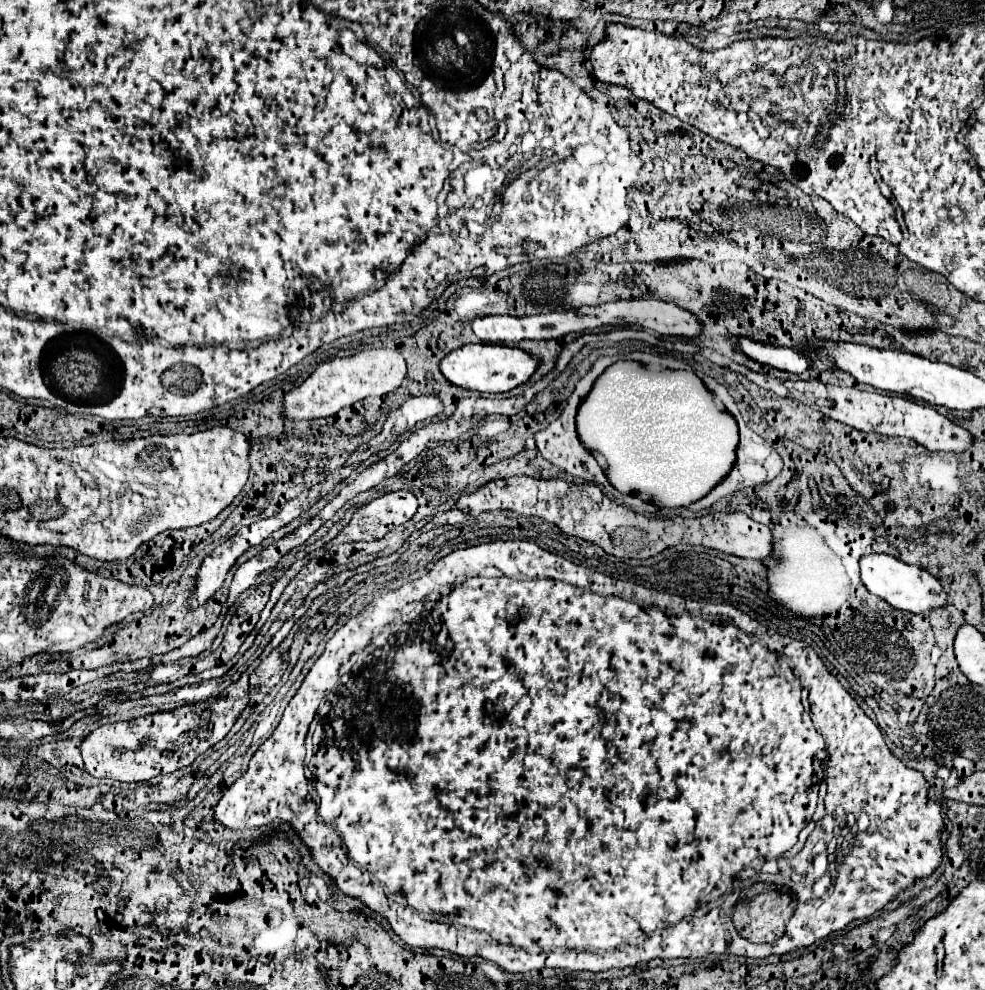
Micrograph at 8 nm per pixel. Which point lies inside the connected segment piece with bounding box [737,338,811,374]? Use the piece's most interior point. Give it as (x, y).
(788, 359)

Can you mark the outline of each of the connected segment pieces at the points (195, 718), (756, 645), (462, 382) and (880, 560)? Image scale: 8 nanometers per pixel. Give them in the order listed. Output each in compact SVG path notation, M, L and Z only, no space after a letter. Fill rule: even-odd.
M237 680L225 690L223 700L189 704L175 708L173 712L155 712L135 720L99 726L87 734L81 744L85 770L95 778L119 782L143 782L159 774L171 774L189 766L199 754L223 740L247 704L249 680Z
M493 540L465 548L465 550L455 550L455 552L451 552L437 560L429 574L425 574L423 578L419 578L415 582L409 582L409 584L405 584L405 586L401 586L401 588L397 588L397 590L393 590L385 596L375 598L365 610L361 610L355 618L351 618L345 626L341 626L333 634L333 638L327 642L323 654L319 656L319 660L311 666L309 674L305 676L301 688L297 690L297 694L293 696L289 706L285 708L283 718L281 718L279 726L275 728L275 732L271 734L271 738L267 738L259 746L259 750L255 752L255 756L249 762L247 772L233 782L233 786L223 794L223 798L215 806L215 820L219 824L223 824L225 828L229 828L229 830L257 828L257 826L269 824L271 820L277 820L277 818L283 818L283 820L291 822L291 826L293 826L293 830L297 830L299 838L311 848L313 860L323 868L323 872L327 872L337 882L339 890L343 890L347 896L359 898L373 912L387 918L391 928L401 936L401 940L405 944L409 944L412 948L436 948L435 940L444 940L449 941L449 948L445 951L463 956L463 958L481 956L485 960L495 962L497 966L501 966L507 972L531 972L531 970L543 970L543 968L565 968L565 970L573 970L573 972L581 972L581 970L601 972L601 970L609 970L609 968L635 966L635 964L641 964L641 962L649 962L653 958L703 958L703 956L709 956L709 954L735 954L735 956L761 960L761 958L767 958L771 954L777 954L777 956L793 954L799 948L807 948L807 946L815 944L817 940L827 938L831 932L845 930L853 920L873 916L875 912L885 908L889 902L893 902L903 890L909 890L915 884L915 880L929 878L941 864L941 854L943 854L941 836L943 836L943 830L945 830L945 822L941 818L941 804L935 802L935 800L929 800L927 790L929 790L929 784L923 778L923 774L917 772L917 770L907 768L899 758L895 758L891 754L891 750L887 748L887 744L883 740L883 734L881 734L879 726L859 708L855 698L825 668L825 664L819 660L819 656L815 654L815 650L809 644L784 636L776 630L767 628L767 626L761 626L759 622L751 620L747 614L743 614L741 610L737 610L729 604L713 604L705 602L705 600L701 600L701 602L685 600L681 596L673 596L673 594L665 594L665 592L657 592L657 590L647 590L647 588L637 586L633 582L615 580L615 578L605 576L601 572L595 572L591 568L577 566L577 564L573 564L573 562L569 562L569 560L557 556L557 554L551 554L551 552L539 548L535 542L530 540ZM685 604L693 604L693 614L685 610ZM823 774L826 776L825 782L827 784L827 794L824 800L825 816L816 823L816 826L817 828L837 828L835 832L833 830L829 832L829 834L837 834L837 856L835 856L835 862L829 860L829 868L833 872L831 890L821 900L815 900L815 904L811 908L795 910L795 914L791 916L791 920L785 928L787 932L785 932L783 938L779 938L773 944L753 944L747 938L743 938L731 922L731 910L733 910L735 902L739 900L741 882L747 880L747 878L753 878L763 862L782 856L797 844L799 832L813 818L813 812L815 812L815 806L817 806L817 792L819 792L819 784L823 782ZM681 792L685 792L685 808L681 808ZM861 812L867 814L869 826L857 840L853 840L853 826L855 826L857 818L861 816ZM446 924L461 924L463 929L458 930L453 925ZM533 944L541 946L541 951L539 952L539 947L538 950L533 950Z
M467 344L453 352L449 352L441 364L439 370L447 378L449 384L465 390L477 390L477 392L489 392L489 394L501 394L509 392L515 386L529 380L529 376L535 372L539 360L529 356L527 352L519 348L507 348L507 346L493 346L493 344Z
M889 554L863 556L861 558L861 580L871 594L883 598L889 604L921 604L921 606L893 606L897 610L927 614L931 608L947 604L947 594L943 592L943 586L935 576L931 576L923 568L907 564L907 562L903 562L895 556L889 556Z

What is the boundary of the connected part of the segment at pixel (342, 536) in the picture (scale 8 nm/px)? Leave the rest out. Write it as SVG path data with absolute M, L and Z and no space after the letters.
M407 490L387 492L355 510L349 524L325 546L326 550L357 540L379 540L405 524L417 512L417 498Z

